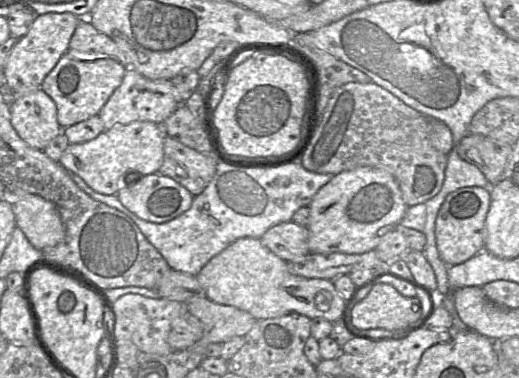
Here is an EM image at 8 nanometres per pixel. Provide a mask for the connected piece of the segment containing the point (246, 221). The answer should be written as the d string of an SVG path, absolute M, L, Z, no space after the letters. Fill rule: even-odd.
M301 158L264 167L242 167L217 162L216 172L198 195L193 197L190 208L178 217L164 222L153 223L139 218L127 209L116 195L104 195L94 191L85 181L76 174L71 174L77 186L91 198L113 207L128 216L157 249L173 270L196 276L204 265L215 255L242 237L260 238L270 227L279 223L288 222L296 210L308 206L318 190L326 185L335 175L319 174L308 171L301 163Z

